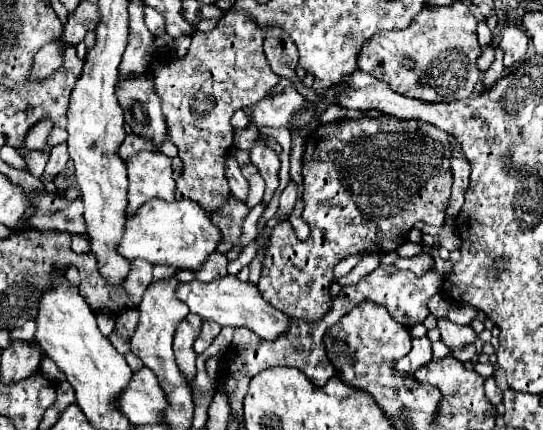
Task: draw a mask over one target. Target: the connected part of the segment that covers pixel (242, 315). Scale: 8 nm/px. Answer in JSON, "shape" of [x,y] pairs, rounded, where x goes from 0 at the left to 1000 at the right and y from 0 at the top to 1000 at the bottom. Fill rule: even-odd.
{"shape":[[[414,642],[403,647],[396,656],[366,656],[366,651],[352,651],[344,660],[330,660],[322,674],[326,693],[333,702],[341,702],[348,712],[352,730],[370,735],[374,744],[389,744],[400,749],[407,758],[429,758],[429,763],[459,763],[462,772],[470,772],[477,786],[484,791],[499,791],[510,786],[514,777],[521,777],[521,767],[529,767],[529,730],[517,730],[514,721],[506,721],[499,707],[492,707],[473,665],[459,660],[459,656],[444,656],[436,651],[436,642]]]}

